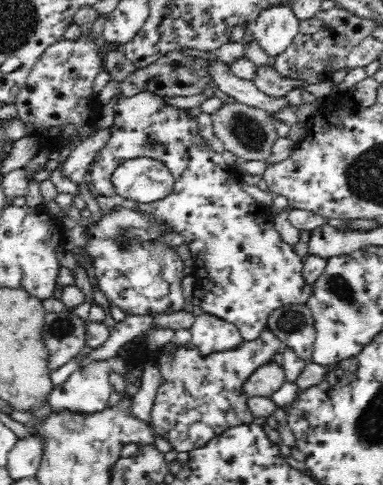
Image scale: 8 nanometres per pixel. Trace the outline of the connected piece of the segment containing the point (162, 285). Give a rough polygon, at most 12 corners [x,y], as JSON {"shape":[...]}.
{"shape":[[102,209],[82,248],[107,302],[180,311],[184,247],[164,216]]}

